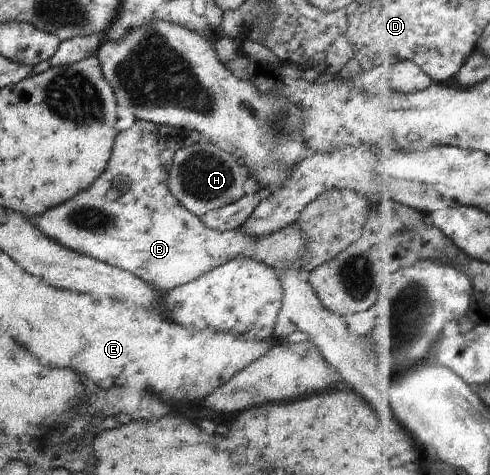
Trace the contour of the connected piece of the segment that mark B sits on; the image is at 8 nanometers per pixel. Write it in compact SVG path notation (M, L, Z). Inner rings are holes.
M136 119L131 128L118 133L106 170L96 178L96 182L90 188L76 194L68 202L46 210L42 216L31 218L30 222L46 236L60 242L62 246L131 272L161 293L167 293L180 285L198 280L211 270L228 264L234 258L252 258L256 262L266 264L268 268L273 268L280 276L288 270L298 270L298 274L304 276L306 273L302 271L302 266L304 266L306 242L297 223L284 226L262 238L248 236L238 228L220 232L202 224L199 217L174 198L168 188L168 178L174 154L186 146L180 132L182 129Z

